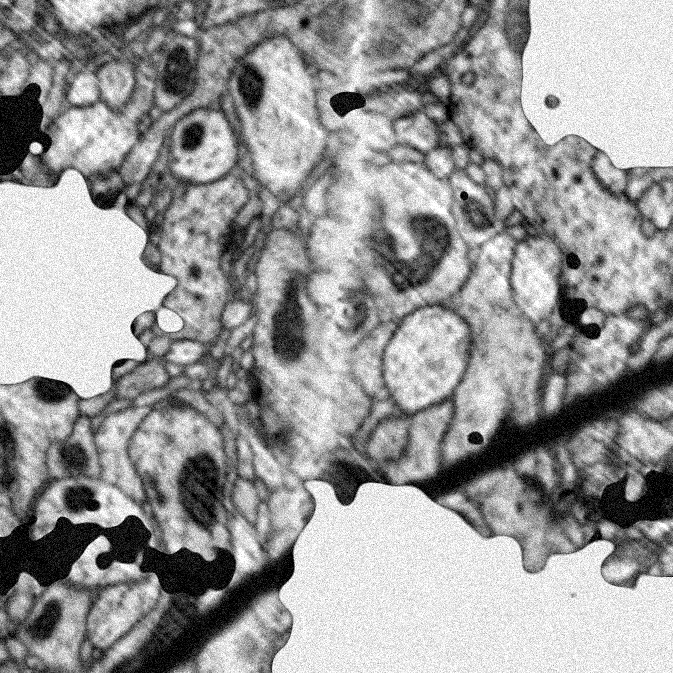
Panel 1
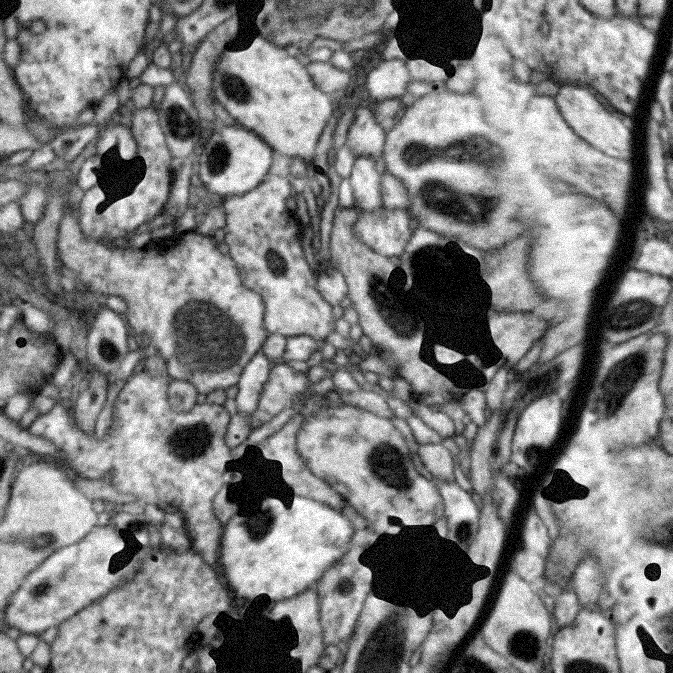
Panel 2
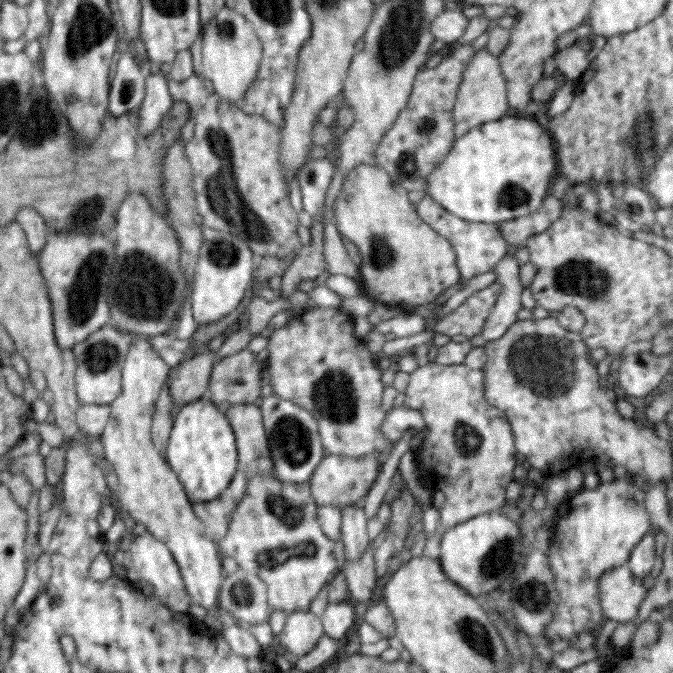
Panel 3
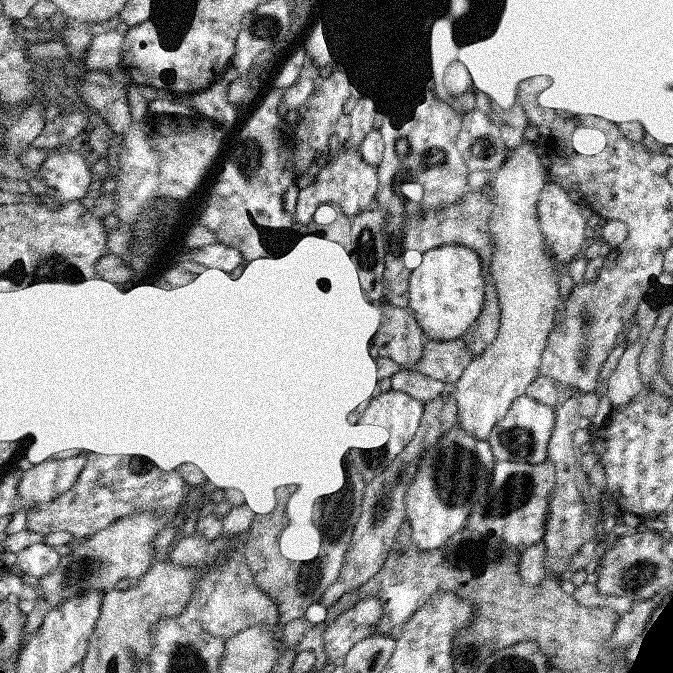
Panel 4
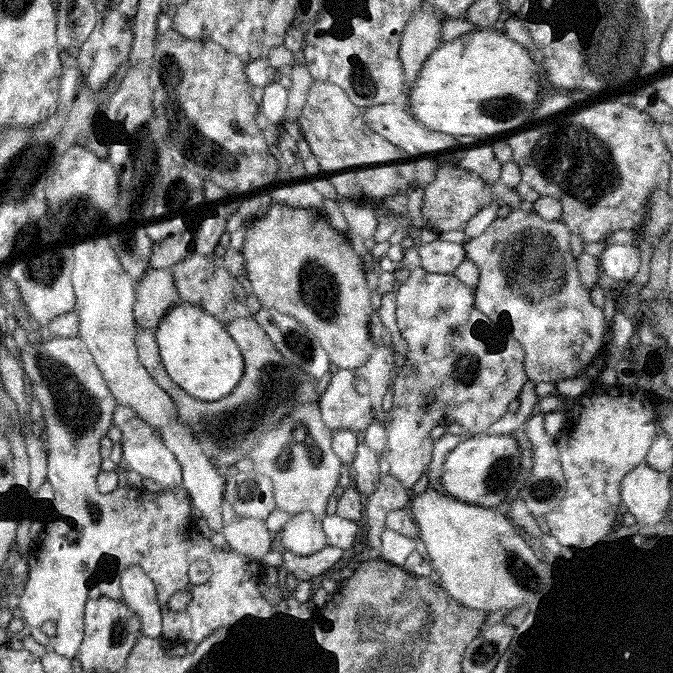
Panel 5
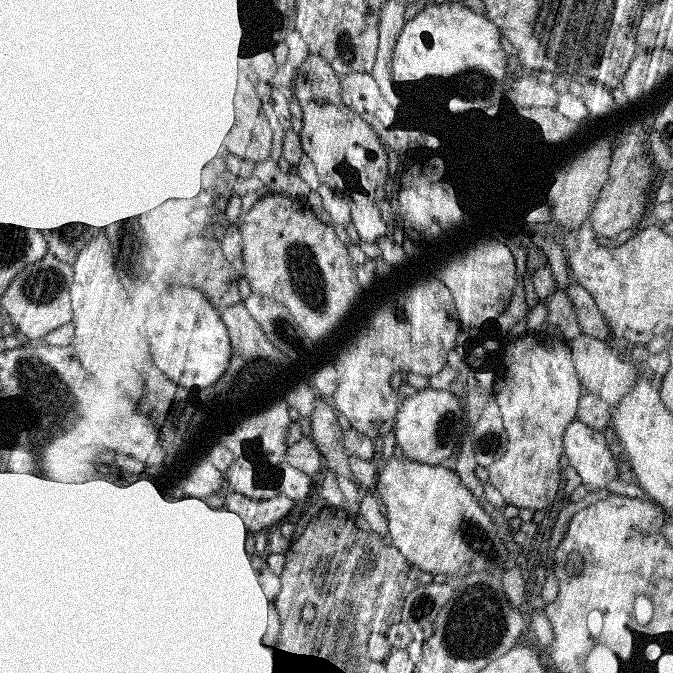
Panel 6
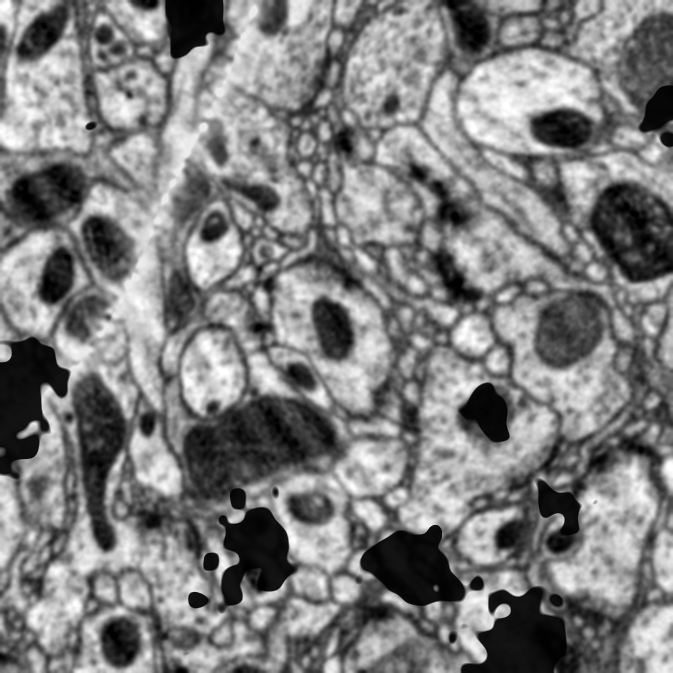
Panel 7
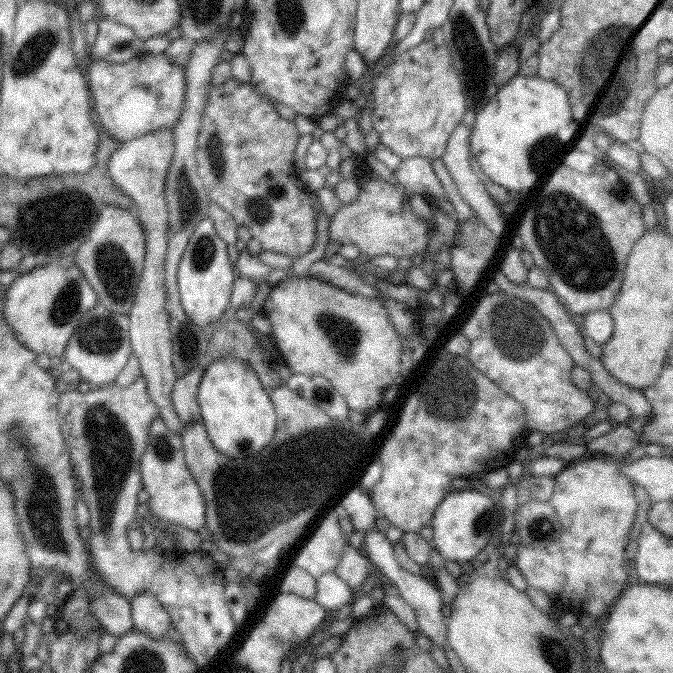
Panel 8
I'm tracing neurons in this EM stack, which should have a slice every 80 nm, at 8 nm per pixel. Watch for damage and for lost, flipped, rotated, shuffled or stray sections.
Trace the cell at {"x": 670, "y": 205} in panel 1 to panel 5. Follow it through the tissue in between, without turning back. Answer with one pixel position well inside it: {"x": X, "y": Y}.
{"x": 111, "y": 633}

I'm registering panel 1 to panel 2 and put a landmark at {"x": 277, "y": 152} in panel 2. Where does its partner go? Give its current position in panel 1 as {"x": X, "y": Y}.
{"x": 250, "y": 156}

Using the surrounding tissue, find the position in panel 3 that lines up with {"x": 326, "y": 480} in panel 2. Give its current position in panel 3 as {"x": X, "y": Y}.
{"x": 438, "y": 235}

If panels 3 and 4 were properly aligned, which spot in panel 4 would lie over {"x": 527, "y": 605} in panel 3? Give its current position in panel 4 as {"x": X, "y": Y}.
{"x": 272, "y": 17}

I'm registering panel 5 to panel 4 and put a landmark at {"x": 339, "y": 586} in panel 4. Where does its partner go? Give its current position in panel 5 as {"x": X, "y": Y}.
{"x": 136, "y": 75}

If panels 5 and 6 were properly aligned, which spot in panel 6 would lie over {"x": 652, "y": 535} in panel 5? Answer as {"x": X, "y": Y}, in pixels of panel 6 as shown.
{"x": 591, "y": 491}

